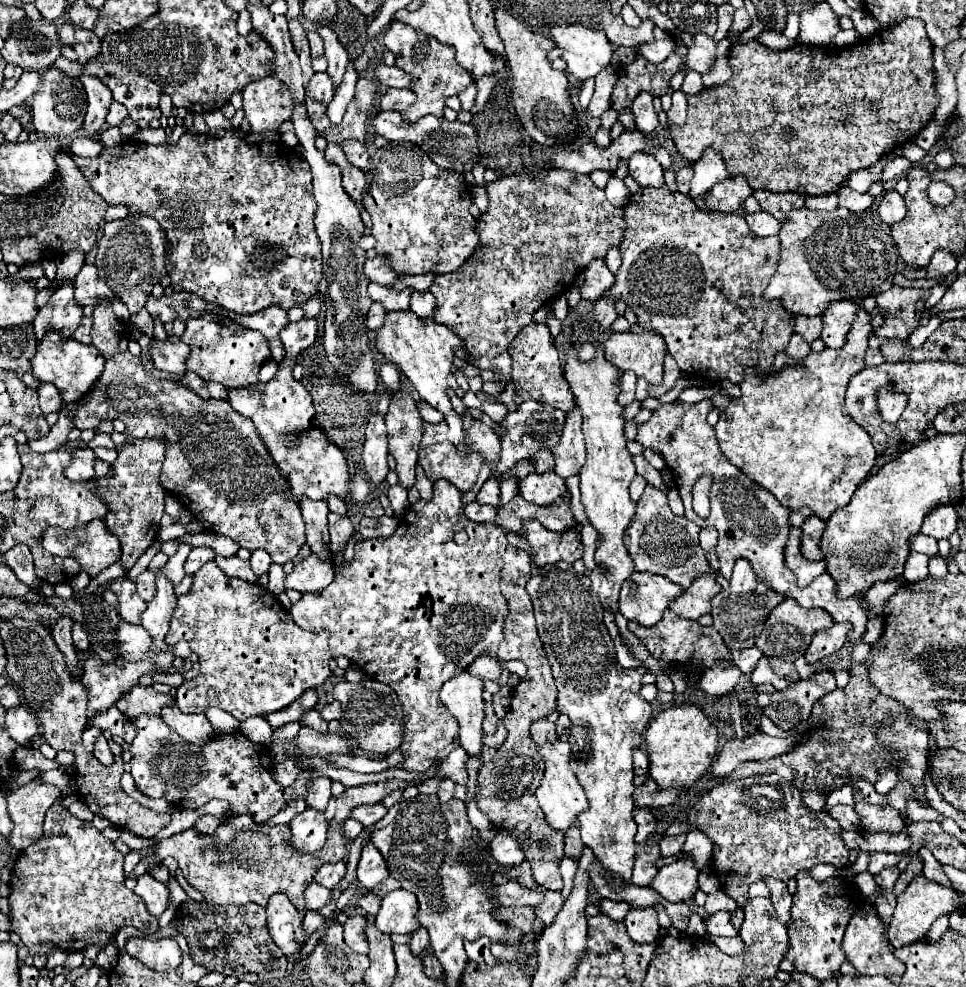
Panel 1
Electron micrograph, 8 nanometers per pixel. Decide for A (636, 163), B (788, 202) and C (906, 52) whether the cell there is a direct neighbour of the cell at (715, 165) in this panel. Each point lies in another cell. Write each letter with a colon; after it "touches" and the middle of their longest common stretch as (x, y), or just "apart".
A: apart
B: apart
C: touches (719, 154)

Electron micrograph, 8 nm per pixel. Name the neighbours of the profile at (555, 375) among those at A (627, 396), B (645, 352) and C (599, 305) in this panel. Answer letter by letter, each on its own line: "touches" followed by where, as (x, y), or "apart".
A: apart
B: apart
C: apart

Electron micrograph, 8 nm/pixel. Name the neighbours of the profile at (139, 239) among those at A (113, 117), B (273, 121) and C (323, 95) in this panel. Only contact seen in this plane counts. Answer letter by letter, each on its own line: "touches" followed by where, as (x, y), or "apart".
A: apart
B: apart
C: apart

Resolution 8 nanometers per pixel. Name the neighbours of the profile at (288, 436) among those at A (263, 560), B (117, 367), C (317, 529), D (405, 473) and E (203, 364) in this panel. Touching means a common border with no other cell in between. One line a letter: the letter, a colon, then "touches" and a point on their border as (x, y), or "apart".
A: apart
B: touches (265, 448)
C: touches (312, 499)
D: apart
E: touches (243, 386)

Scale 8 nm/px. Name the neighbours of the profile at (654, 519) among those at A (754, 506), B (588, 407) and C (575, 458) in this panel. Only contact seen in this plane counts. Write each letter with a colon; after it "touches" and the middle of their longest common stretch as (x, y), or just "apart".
A: touches (692, 521)
B: touches (624, 542)
C: apart

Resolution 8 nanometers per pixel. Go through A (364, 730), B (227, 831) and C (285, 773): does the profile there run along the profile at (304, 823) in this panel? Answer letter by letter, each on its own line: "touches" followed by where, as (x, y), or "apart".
A: apart
B: touches (305, 853)
C: apart

